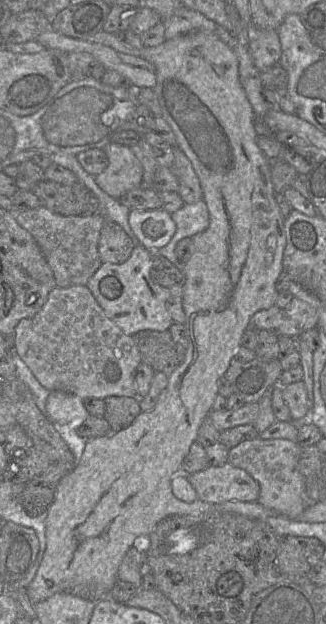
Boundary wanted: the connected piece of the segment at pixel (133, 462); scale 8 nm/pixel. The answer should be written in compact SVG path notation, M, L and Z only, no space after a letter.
M103 30L87 41L143 58L155 66L157 81L154 92L162 117L176 136L177 148L190 160L199 178L203 200L209 211L209 227L192 237L191 256L183 268L183 309L188 331L185 359L169 376L167 387L150 412L141 411L124 430L87 440L79 460L59 481L47 511L43 559L35 578L27 587L33 604L55 593L70 593L94 602L109 597L127 551L133 546L143 546L156 524L168 515L199 515L211 510L233 512L260 520L280 515L258 502L212 504L197 498L187 503L176 498L171 489L173 477L182 473L182 463L191 445L197 441L201 424L213 411L218 381L241 347L241 339L250 327L251 318L258 311L275 305L279 295L275 283L283 272L285 218L276 200L272 167L257 145L257 116L240 83L238 57L216 34L208 31L191 32L165 40L158 46L141 49L133 49L133 46L118 39L116 34Z

